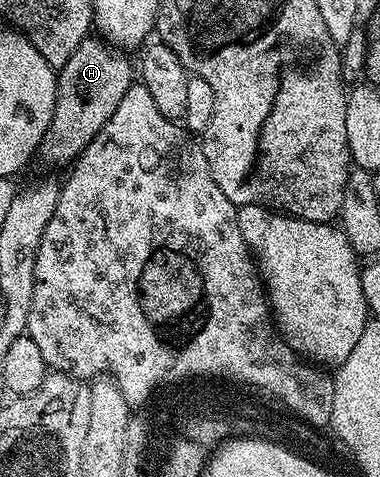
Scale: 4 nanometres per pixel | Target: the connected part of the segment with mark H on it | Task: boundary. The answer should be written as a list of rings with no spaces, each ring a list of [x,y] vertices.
[[[100,37],[85,39],[71,53],[67,65],[57,72],[57,92],[55,93],[54,116],[51,117],[50,127],[42,137],[39,148],[39,159],[50,163],[53,167],[72,164],[91,145],[95,133],[107,125],[111,113],[123,101],[123,93],[135,82],[135,67],[129,64],[124,50],[106,43]]]

